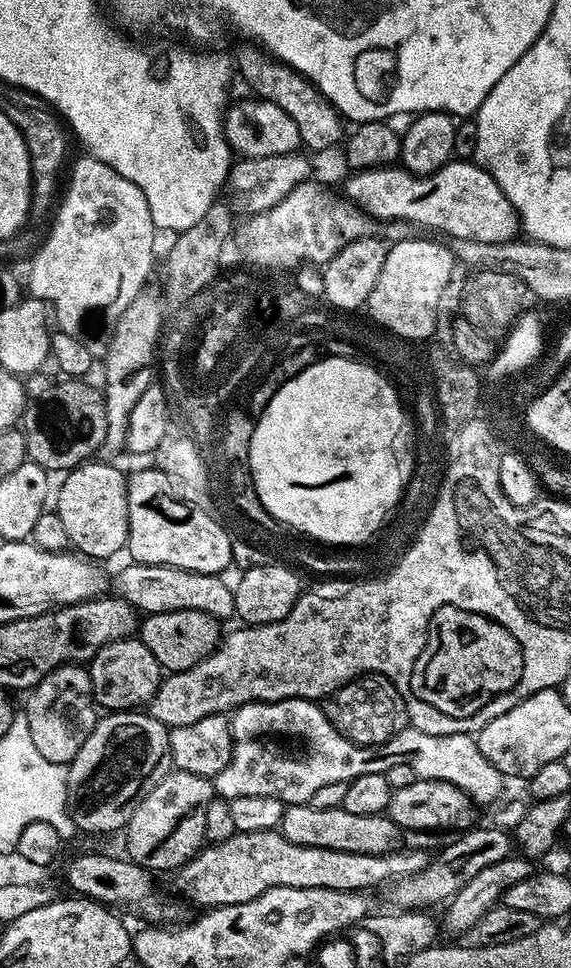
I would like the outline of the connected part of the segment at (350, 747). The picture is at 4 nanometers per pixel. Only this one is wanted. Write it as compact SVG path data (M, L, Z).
M253 700L251 704L243 704L241 708L235 709L231 713L230 723L232 725L232 757L226 766L217 776L211 777L212 786L215 795L221 800L233 800L234 798L261 797L276 798L281 800L284 805L290 804L306 804L312 801L315 792L321 786L330 786L330 782L342 782L347 784L348 781L358 778L362 774L378 774L390 770L390 766L402 766L403 764L413 765L416 769L417 777L421 780L437 780L438 782L450 782L454 786L458 786L458 790L462 790L472 799L472 803L477 806L483 804L492 804L504 792L504 783L506 777L504 773L497 770L490 762L486 762L486 758L482 754L482 750L478 750L476 745L476 737L472 734L446 734L439 736L438 734L422 734L422 730L414 730L412 727L403 728L398 734L394 734L386 742L381 744L359 745L350 742L341 732L330 722L330 718L326 718L323 707L315 700Z

